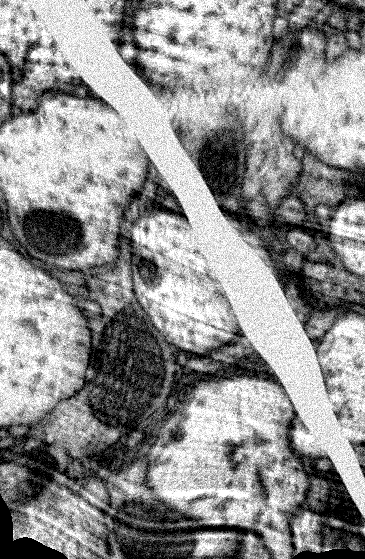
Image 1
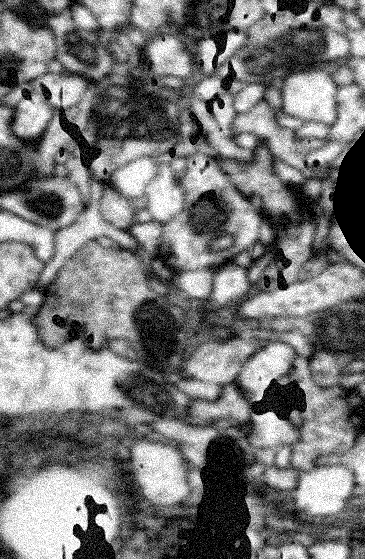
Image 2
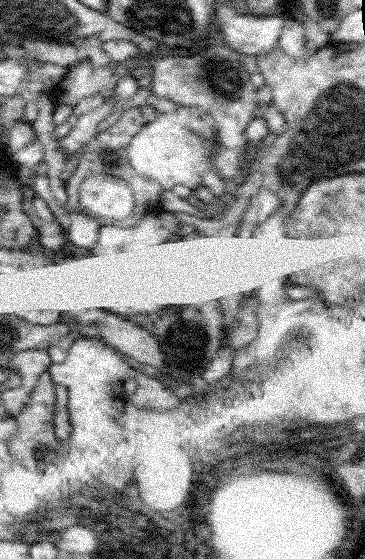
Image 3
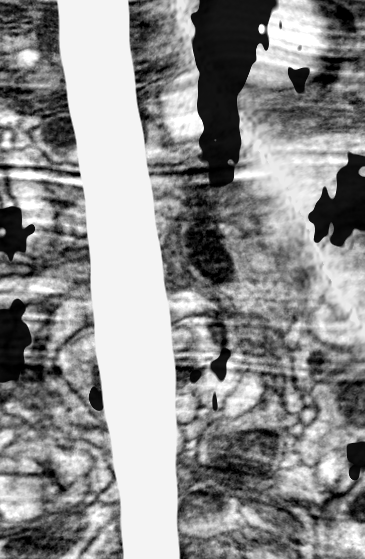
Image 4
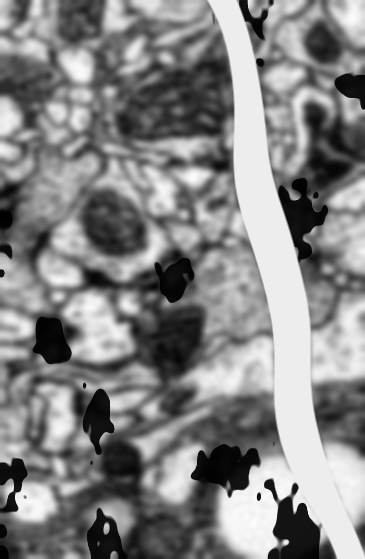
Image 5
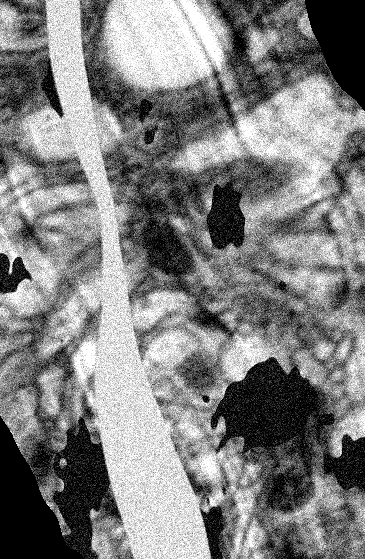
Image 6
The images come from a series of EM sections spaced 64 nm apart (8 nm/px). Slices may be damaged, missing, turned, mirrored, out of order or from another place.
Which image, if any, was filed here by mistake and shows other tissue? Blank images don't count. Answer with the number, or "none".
1

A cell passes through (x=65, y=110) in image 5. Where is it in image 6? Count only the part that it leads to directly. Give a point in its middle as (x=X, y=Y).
(x=215, y=497)

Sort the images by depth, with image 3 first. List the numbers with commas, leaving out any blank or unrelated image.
3, 6, 4, 2, 5

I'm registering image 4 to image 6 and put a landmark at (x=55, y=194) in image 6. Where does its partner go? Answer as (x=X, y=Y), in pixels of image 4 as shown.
(x=163, y=182)

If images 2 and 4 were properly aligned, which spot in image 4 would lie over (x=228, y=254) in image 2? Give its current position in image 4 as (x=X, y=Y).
(x=83, y=334)

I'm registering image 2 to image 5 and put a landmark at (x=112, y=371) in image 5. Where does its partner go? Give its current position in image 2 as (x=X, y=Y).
(x=214, y=357)

